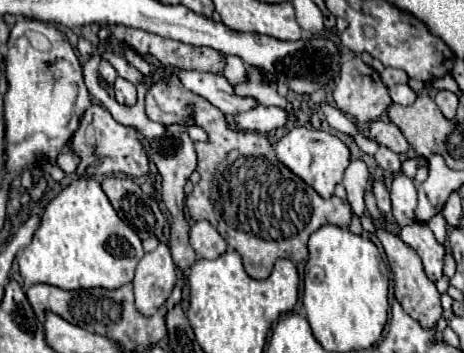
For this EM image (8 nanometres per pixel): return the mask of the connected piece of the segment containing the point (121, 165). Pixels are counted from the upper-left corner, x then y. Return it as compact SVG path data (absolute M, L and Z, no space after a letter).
M93 106L93 130L95 130L95 146L97 146L97 154L101 158L101 164L95 168L87 168L85 176L111 176L111 174L127 174L131 178L143 178L149 174L149 158L147 152L139 140L137 130L127 128L119 122L113 120L113 116L109 114L109 110L105 110L103 106Z

